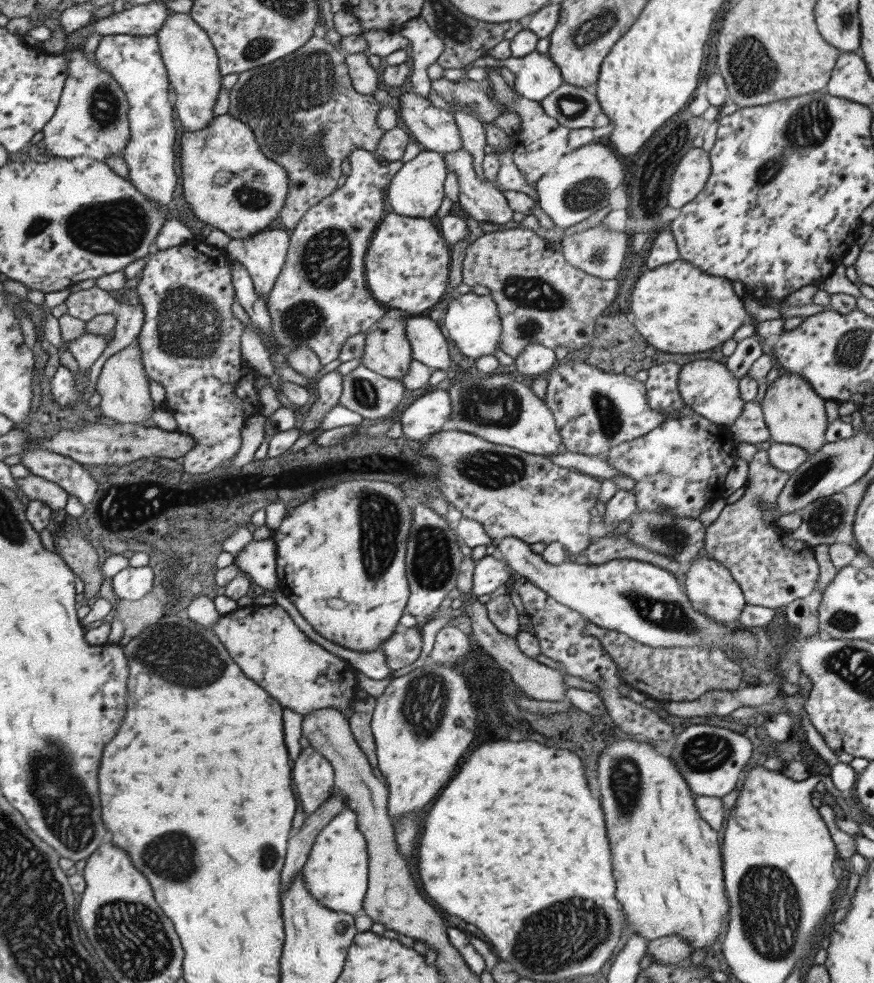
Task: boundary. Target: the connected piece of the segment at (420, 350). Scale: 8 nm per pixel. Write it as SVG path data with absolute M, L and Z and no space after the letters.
M407 315L403 324L412 359L424 363L432 370L449 369L451 358L447 352L447 339L438 322Z

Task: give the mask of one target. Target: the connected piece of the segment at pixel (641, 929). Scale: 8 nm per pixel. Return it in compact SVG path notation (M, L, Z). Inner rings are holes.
M619 737L601 751L599 760L597 760L597 786L599 786L599 792L601 792L601 810L603 810L603 820L605 820L605 834L607 834L609 850L611 850L611 870L613 870L613 878L615 878L615 898L617 898L619 907L625 915L624 922L628 924L629 930L632 934L642 936L647 942L668 934L678 934L690 944L693 951L698 948L706 948L708 951L711 944L715 942L715 938L719 936L719 932L723 930L723 926L725 926L725 918L723 917L727 916L729 903L722 879L722 857L719 855L717 831L713 830L697 814L697 809L695 809L695 798L697 796L689 791L687 783L677 772L674 762L669 757L656 752L653 745L645 743L642 737L639 740Z

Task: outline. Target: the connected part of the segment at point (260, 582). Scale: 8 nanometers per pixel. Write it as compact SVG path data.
M271 538L251 539L234 558L239 573L245 573L267 594L277 587L275 542Z

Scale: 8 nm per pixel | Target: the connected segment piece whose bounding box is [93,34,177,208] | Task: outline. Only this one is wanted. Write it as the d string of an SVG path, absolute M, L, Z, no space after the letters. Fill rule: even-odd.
M113 34L102 36L100 41L97 43L95 47L93 58L96 62L96 65L103 69L104 71L109 71L111 76L117 82L117 86L121 88L121 92L123 92L123 96L127 99L128 109L127 109L127 118L128 118L128 143L122 152L122 159L125 161L126 167L128 168L128 181L145 197L148 198L151 202L154 202L156 206L160 206L160 208L164 208L166 204L171 200L171 196L173 196L173 188L175 188L175 184L177 184L177 178L175 177L175 156L173 155L173 150L175 150L175 126L173 125L173 121L171 120L171 114L173 114L173 98L171 97L170 87L168 83L168 78L161 60L159 56L159 47L156 41L156 35L151 36L133 36L132 34Z

